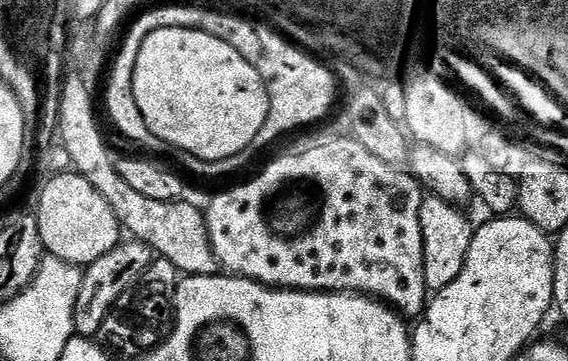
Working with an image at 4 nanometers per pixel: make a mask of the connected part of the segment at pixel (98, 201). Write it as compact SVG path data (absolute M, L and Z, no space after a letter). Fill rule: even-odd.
M73 169L49 177L41 191L35 214L42 248L48 254L82 269L103 257L103 253L115 249L123 239L117 217L102 193Z

